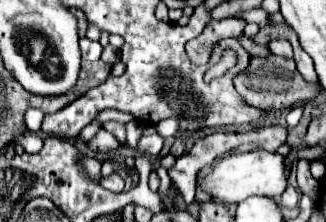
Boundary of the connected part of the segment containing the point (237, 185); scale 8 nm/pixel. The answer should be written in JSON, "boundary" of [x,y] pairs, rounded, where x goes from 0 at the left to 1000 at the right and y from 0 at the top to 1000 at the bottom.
{"boundary":[[[755,685],[755,694],[724,694],[706,712],[687,712],[656,775],[620,820],[620,838],[650,874],[650,901],[663,910],[687,910],[687,919],[730,919],[742,910],[755,883],[822,883],[822,892],[853,892],[877,838],[883,838],[883,802],[877,802],[877,757],[871,757],[871,703],[853,685]]]}

